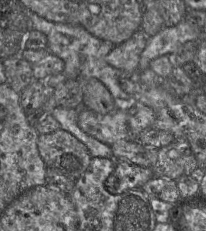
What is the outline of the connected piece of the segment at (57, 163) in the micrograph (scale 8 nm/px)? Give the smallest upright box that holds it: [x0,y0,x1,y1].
[37,128,92,179]

